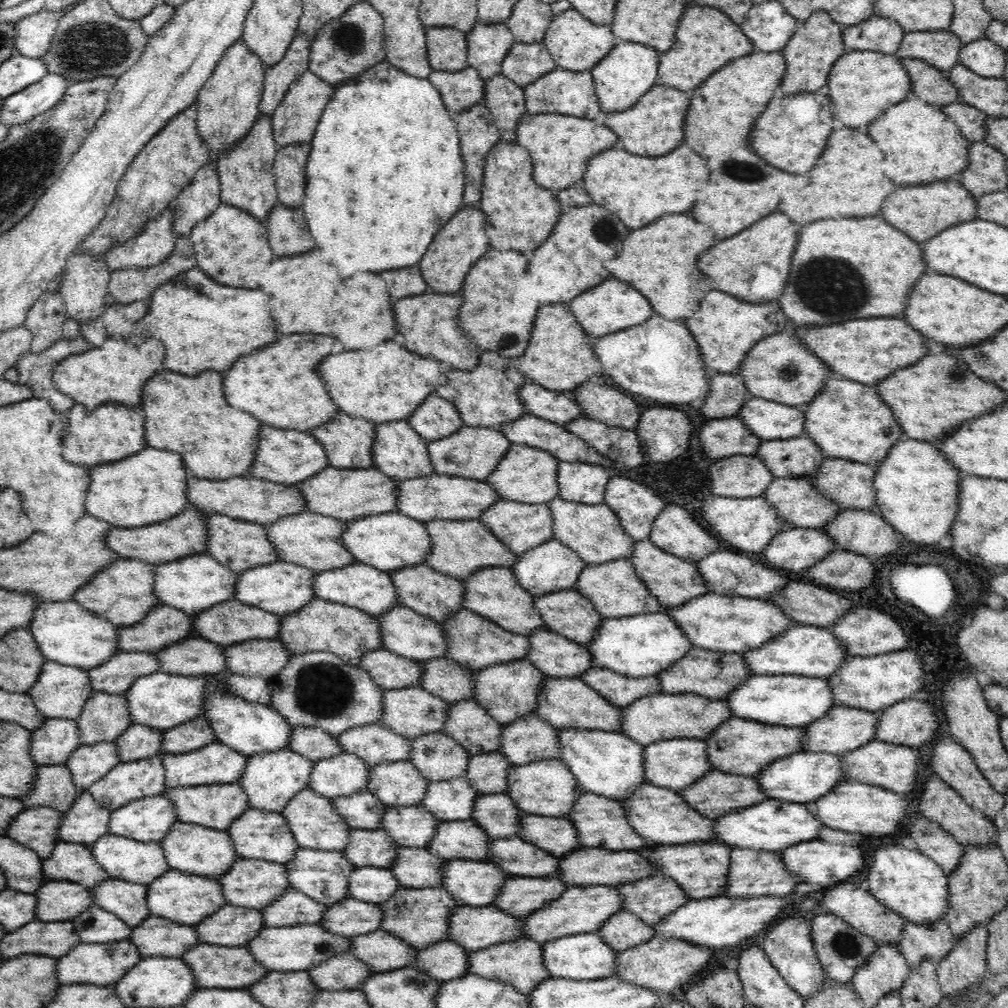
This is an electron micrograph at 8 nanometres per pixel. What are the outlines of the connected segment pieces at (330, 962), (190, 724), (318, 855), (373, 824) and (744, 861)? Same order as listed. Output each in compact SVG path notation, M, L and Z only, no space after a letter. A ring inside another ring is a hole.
M350 952L330 956L306 971L316 986L327 991L358 989L372 972L367 964Z
M193 718L177 727L163 730L161 752L166 754L182 754L190 752L216 740L209 722L202 718Z
M300 847L292 860L284 863L292 888L314 900L331 905L349 898L349 876L356 866L340 851L323 851Z
M360 791L331 799L333 808L346 824L359 829L380 829L383 812L388 808L371 792Z
M732 849L728 867L727 887L721 894L728 898L787 897L799 883L797 876L785 869L778 852L758 851L757 849Z

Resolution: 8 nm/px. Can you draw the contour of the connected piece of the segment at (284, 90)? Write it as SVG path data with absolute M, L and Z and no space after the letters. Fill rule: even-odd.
M297 30L282 60L265 69L265 81L259 113L272 118L278 104L288 94L290 84L307 71L310 43L302 31Z

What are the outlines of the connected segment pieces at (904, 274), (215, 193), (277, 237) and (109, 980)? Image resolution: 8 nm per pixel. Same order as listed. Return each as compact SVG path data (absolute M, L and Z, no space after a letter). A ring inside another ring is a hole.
M880 216L814 220L806 226L798 226L798 242L791 258L790 274L778 302L789 322L799 327L843 323L857 318L900 317L914 283L929 271L923 256L917 241Z
M204 164L176 198L174 203L174 231L180 237L188 236L196 224L210 217L222 203L217 168Z
M280 202L275 205L266 222L274 256L302 254L316 247L301 208L287 208Z
M128 939L110 943L80 943L66 955L57 958L55 973L62 985L86 983L113 986L117 980L126 976L140 959L141 954Z

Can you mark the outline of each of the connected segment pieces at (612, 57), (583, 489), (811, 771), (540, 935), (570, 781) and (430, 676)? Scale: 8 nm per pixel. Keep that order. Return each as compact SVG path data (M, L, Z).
M619 39L607 55L590 70L602 112L606 114L626 112L628 108L638 104L638 99L646 95L650 88L660 84L658 82L659 53L644 44Z
M558 461L559 496L575 503L603 503L606 484L611 476L608 468L602 465Z
M806 750L794 752L789 757L773 760L753 778L757 780L758 784L761 784L761 789L766 796L795 803L812 802L827 795L827 792L830 792L838 784L838 781L851 780L845 774L845 768L843 768L843 762L839 755Z
M590 884L568 887L556 900L519 920L526 939L543 943L566 935L596 932L615 912L624 910L622 897L615 886Z
M542 759L533 763L513 765L509 768L507 779L506 793L519 810L540 816L567 818L575 800L580 796L576 790L584 793L576 777L561 759Z
M446 658L422 661L421 688L452 704L472 700L474 696L473 671L462 668Z

